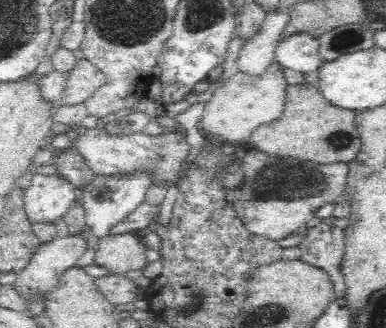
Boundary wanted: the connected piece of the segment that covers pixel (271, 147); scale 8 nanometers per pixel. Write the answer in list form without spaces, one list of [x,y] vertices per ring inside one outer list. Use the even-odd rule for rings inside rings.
[[[306,81],[298,85],[287,86],[282,115],[270,125],[262,125],[252,133],[248,148],[262,151],[266,155],[282,155],[295,161],[314,161],[329,165],[330,163],[354,161],[361,141],[355,128],[356,113],[334,109],[322,95],[317,86]],[[338,135],[348,137],[350,141],[336,141]],[[342,145],[342,147],[336,147]]]

